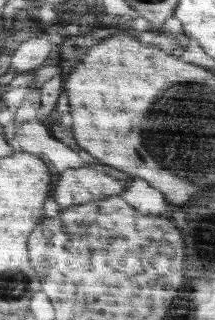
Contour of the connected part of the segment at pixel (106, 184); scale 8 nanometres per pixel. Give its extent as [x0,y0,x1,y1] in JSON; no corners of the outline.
[53,168,124,209]

